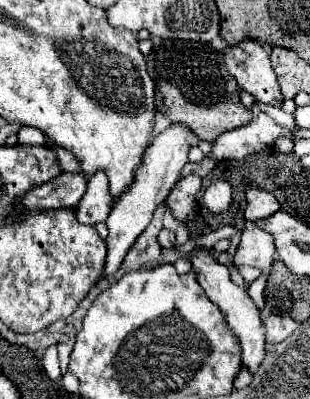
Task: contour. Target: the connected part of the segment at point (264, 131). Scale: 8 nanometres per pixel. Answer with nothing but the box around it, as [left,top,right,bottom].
[210,111,287,159]

